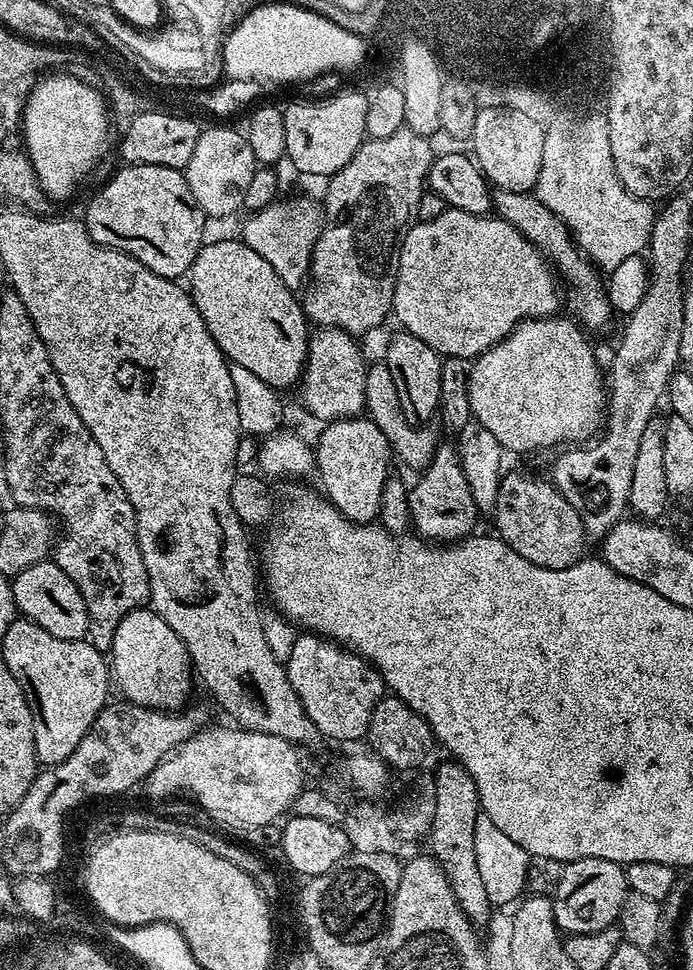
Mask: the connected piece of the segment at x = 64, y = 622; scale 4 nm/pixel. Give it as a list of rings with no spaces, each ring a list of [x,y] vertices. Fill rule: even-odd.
[[[51,559],[38,562],[11,577],[11,586],[16,611],[23,619],[42,626],[42,630],[46,630],[46,634],[54,634],[54,638],[83,640],[87,637],[86,602],[78,586],[74,586],[74,582],[70,582],[66,573]]]

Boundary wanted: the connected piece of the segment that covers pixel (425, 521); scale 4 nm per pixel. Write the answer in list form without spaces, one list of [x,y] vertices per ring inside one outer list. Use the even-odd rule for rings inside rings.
[[[437,447],[433,460],[422,474],[415,478],[416,485],[411,485],[408,497],[408,513],[415,535],[429,542],[455,542],[473,535],[478,518],[474,499],[467,485],[466,475],[460,465],[460,454],[455,447]]]

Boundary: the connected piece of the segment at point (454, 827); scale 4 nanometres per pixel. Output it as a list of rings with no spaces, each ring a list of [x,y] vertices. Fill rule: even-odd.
[[[451,758],[445,761],[445,764],[437,766],[436,774],[431,777],[434,788],[434,818],[432,828],[427,832],[426,842],[432,847],[430,849],[432,859],[438,861],[440,869],[446,874],[446,882],[450,882],[450,890],[454,890],[454,898],[458,906],[468,915],[473,925],[481,926],[480,924],[487,922],[488,915],[494,912],[494,905],[487,897],[474,854],[475,823],[482,813],[480,795],[474,786],[474,778],[470,778],[470,774],[462,765]]]

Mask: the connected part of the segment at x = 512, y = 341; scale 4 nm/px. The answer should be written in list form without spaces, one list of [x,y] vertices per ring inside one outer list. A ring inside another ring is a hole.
[[[557,314],[522,321],[505,340],[475,357],[467,369],[471,419],[490,430],[505,453],[536,452],[559,444],[576,446],[591,441],[605,423],[605,373],[595,361],[594,344],[587,340],[585,329],[575,319],[567,318]]]

